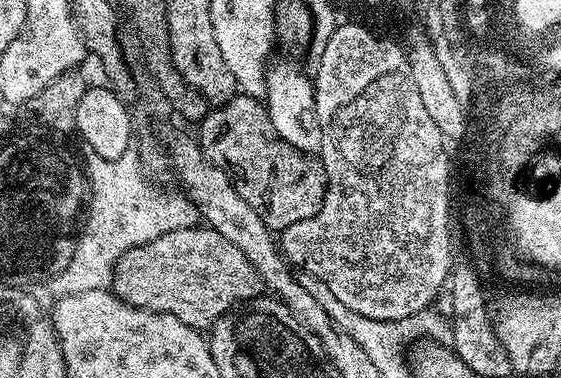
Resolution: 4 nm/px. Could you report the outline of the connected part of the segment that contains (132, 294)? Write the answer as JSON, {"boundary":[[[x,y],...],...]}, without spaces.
{"boundary":[[[197,225],[162,233],[162,237],[127,251],[116,262],[111,290],[130,307],[170,313],[186,325],[208,329],[226,312],[239,307],[241,303],[248,302],[249,299],[257,298],[265,290],[265,286],[258,269],[246,259],[246,253],[242,253],[238,245],[226,241],[226,237],[222,237],[222,233],[218,233],[213,227]]]}

